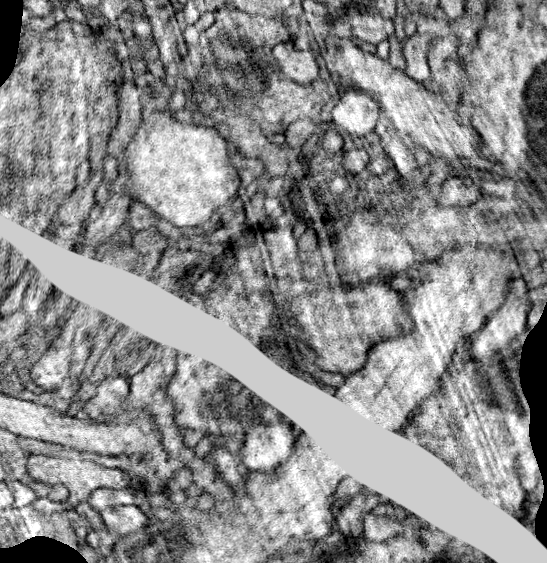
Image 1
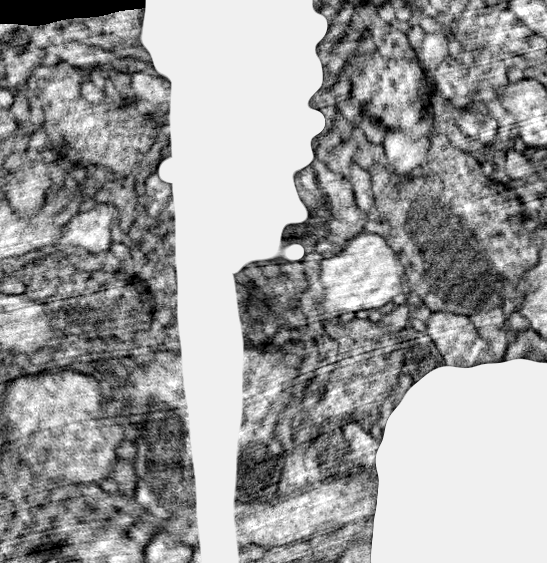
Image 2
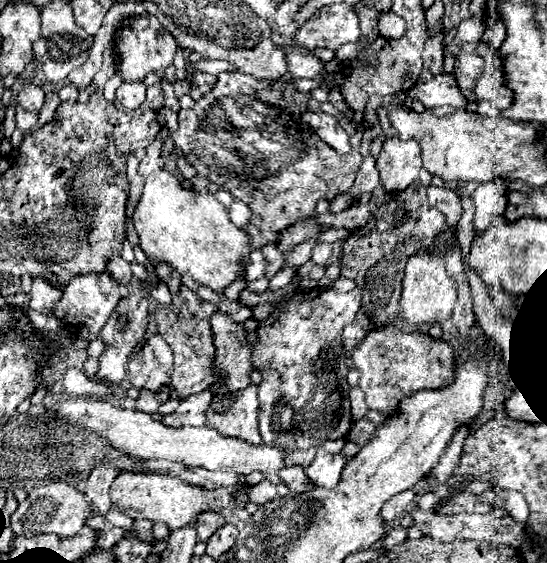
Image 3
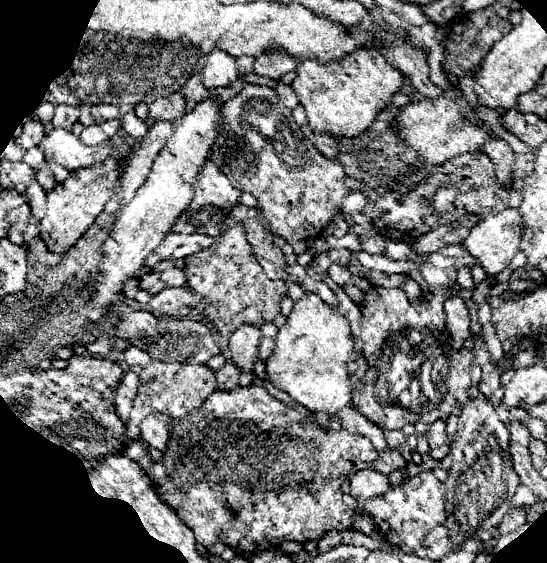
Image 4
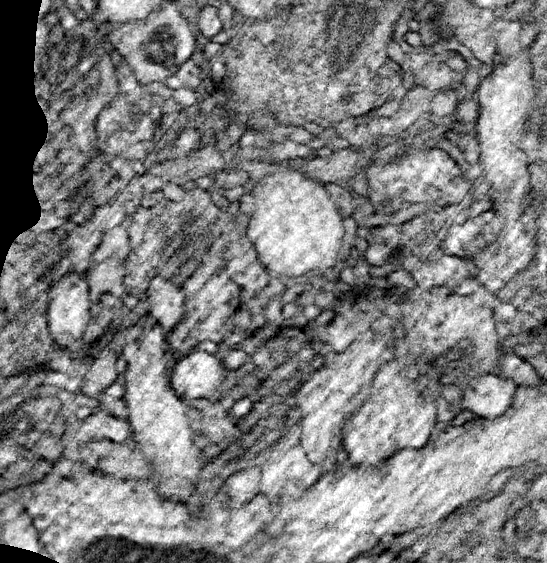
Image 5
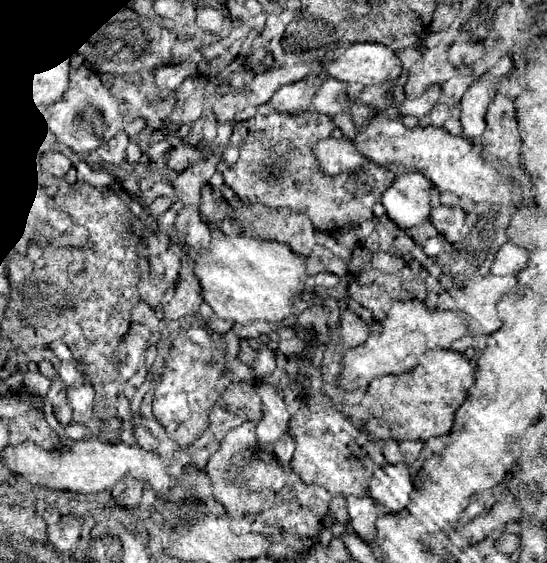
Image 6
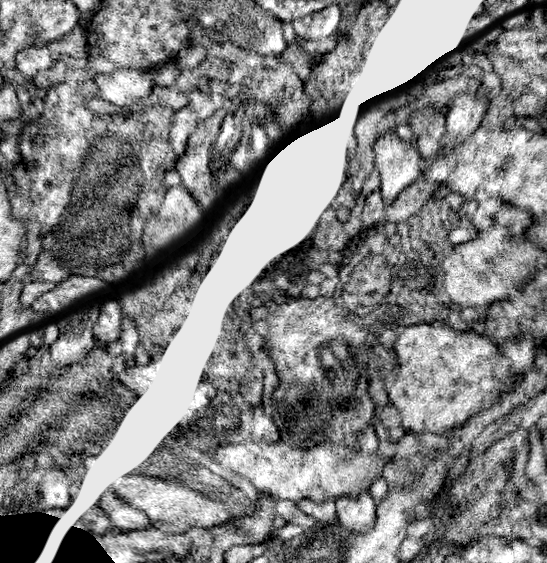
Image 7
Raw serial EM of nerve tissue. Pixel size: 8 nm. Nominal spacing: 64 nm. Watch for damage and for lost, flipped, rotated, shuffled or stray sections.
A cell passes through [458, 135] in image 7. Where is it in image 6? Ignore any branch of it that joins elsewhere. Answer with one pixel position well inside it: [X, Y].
[479, 97]

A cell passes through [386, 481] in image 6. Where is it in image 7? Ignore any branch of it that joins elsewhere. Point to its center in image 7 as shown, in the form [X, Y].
[360, 518]

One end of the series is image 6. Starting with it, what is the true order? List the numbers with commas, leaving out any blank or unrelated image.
6, 5, 1, 3, 4, 2, 7

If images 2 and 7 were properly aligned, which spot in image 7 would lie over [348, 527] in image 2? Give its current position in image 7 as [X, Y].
[217, 478]

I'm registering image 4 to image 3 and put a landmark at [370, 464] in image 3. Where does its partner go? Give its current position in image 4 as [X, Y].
[252, 42]

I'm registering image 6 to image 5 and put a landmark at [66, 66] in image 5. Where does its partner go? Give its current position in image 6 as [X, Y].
[119, 28]

